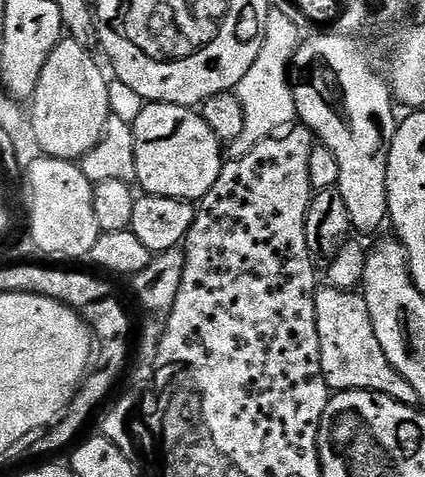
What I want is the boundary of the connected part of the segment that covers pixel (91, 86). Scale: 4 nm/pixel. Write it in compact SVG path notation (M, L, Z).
M66 36L58 43L52 56L48 56L44 72L40 72L36 92L28 102L28 119L45 157L78 162L92 152L104 136L108 120L112 117L108 104L110 82L107 71L98 67L94 56L76 44L76 40Z

